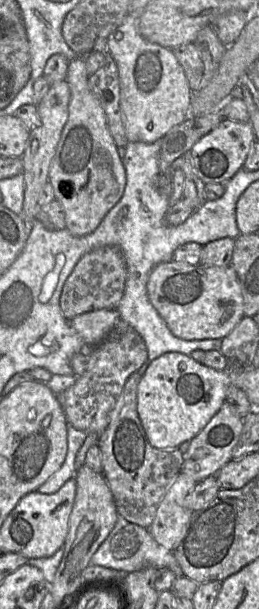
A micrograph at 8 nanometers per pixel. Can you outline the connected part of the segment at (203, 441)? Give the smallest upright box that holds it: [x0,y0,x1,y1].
[182,401,243,483]

